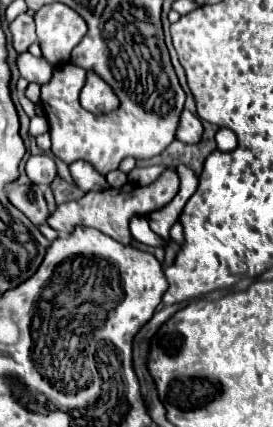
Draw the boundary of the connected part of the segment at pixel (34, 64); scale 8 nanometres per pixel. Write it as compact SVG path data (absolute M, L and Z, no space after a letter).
M29 52L19 54L17 66L19 66L19 72L23 78L27 78L29 82L37 82L41 86L51 80L53 70L55 70L55 66L49 64L45 58L35 58Z

